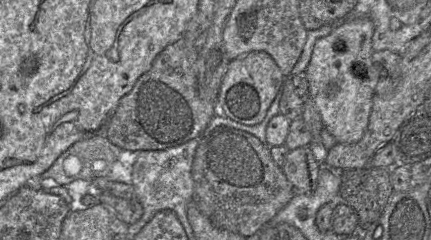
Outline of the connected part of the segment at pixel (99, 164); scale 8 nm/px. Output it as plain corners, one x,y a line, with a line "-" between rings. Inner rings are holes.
98,135
74,143
63,152
52,166
38,176
44,188
56,182
64,186
74,180
92,181
97,177
108,177
121,149
105,135

